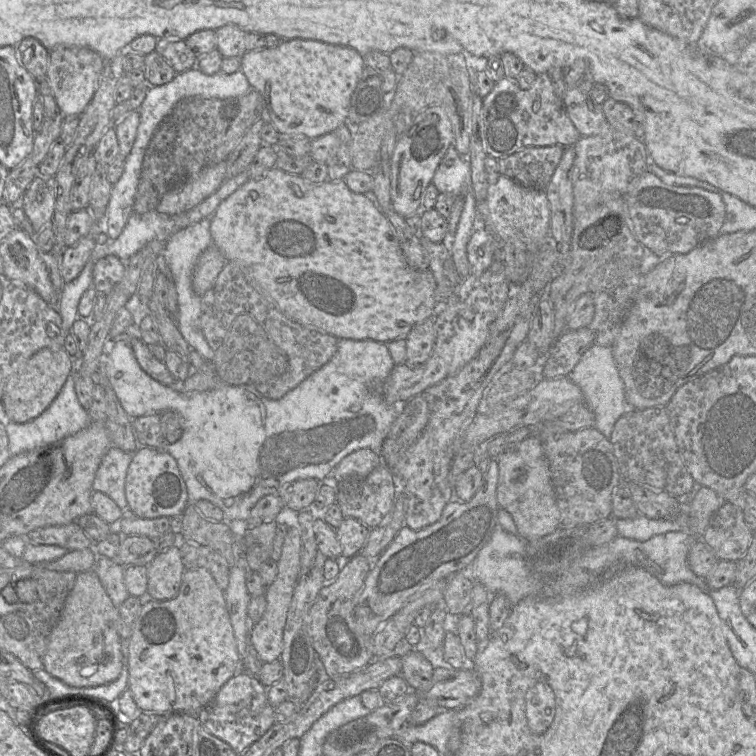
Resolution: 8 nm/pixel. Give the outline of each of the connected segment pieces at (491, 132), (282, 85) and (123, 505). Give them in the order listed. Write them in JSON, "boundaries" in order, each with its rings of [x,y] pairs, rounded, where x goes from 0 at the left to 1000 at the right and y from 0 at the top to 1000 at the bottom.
{"boundaries":[[[[725,97],[709,98],[702,116],[690,119],[684,106],[665,103],[639,131],[639,164],[644,206],[657,212],[696,194],[755,194],[769,183],[750,152],[745,132],[734,123]]],[[[394,50],[374,53],[362,63],[325,67],[317,79],[317,93],[351,132],[352,157],[372,179],[402,179],[409,184],[440,175],[460,161],[463,131],[484,89],[481,74],[467,63]]],[[[147,590],[138,602],[123,635],[122,648],[144,656],[163,676],[169,672],[165,636],[176,599]]]]}

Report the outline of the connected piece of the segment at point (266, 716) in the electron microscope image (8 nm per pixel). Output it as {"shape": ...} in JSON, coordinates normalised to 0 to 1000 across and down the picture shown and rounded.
{"shape":[[[316,888],[292,909],[286,921],[262,942],[261,952],[274,968],[302,983],[315,999],[341,980],[364,956],[353,910],[341,896],[324,888]]]}

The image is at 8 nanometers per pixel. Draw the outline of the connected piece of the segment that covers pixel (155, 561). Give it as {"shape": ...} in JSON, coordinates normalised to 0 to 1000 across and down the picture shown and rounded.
{"shape":[[[237,720],[210,729],[194,747],[194,791],[208,795],[230,791],[245,754]]]}

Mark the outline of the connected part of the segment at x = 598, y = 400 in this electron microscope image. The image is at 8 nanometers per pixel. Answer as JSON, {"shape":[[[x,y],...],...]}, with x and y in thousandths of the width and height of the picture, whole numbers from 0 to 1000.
{"shape":[[[791,455],[780,458],[771,467],[753,499],[769,515],[774,534],[786,546],[786,565],[806,581],[815,557],[832,542],[825,521],[825,508],[813,483],[810,459]]]}

